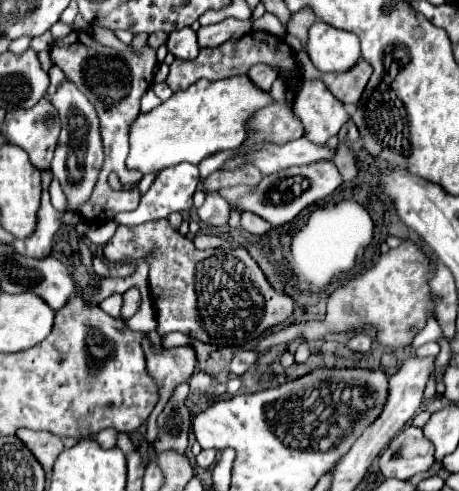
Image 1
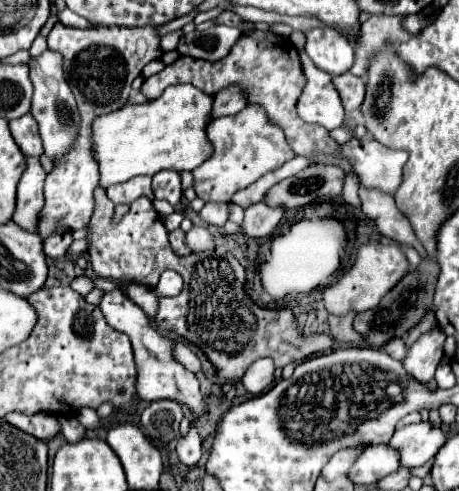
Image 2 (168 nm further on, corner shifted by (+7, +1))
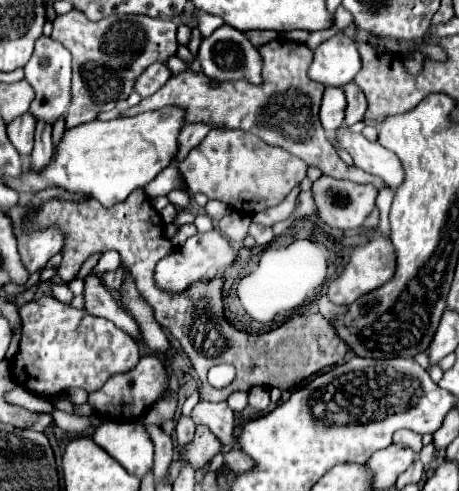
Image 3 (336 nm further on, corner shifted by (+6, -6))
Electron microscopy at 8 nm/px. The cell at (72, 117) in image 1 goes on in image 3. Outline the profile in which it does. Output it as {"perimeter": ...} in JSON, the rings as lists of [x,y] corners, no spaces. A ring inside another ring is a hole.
{"perimeter":[[[40,36],[36,40],[36,48],[34,54],[30,58],[30,62],[24,66],[24,74],[26,74],[26,82],[34,88],[36,98],[30,104],[30,112],[40,118],[40,120],[58,120],[62,114],[66,114],[68,106],[70,106],[70,52],[56,40],[52,40],[50,36]]]}

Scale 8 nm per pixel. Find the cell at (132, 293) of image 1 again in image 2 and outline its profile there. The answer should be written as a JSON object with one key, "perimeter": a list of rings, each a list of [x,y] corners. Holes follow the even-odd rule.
{"perimeter":[[[113,289],[105,293],[103,301],[99,303],[99,309],[103,311],[107,323],[113,329],[123,331],[131,339],[131,345],[135,351],[135,365],[137,365],[137,393],[143,401],[151,403],[159,399],[173,399],[181,405],[187,405],[193,413],[201,415],[207,411],[207,405],[203,403],[203,397],[199,393],[199,381],[195,373],[187,371],[173,355],[175,341],[157,333],[157,329],[149,325],[147,315],[121,289]]]}

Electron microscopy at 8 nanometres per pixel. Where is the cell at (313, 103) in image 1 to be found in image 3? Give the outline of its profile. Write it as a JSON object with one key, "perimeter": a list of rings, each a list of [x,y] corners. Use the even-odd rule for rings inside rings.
{"perimeter":[[[334,86],[326,88],[320,108],[320,122],[326,132],[334,132],[344,122],[344,108],[346,108],[344,90]]]}

